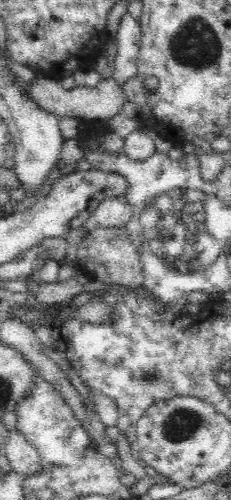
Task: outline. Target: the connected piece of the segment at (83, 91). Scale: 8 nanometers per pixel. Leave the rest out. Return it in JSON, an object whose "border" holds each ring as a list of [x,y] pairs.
{"border":[[[35,76],[30,83],[21,82],[20,88],[41,109],[58,117],[68,116],[75,117],[76,119],[96,120],[105,123],[114,118],[114,115],[121,112],[124,103],[127,102],[123,85],[120,85],[113,77],[102,78],[94,87],[78,85],[70,89],[65,89],[60,84],[60,80],[56,78]]]}

